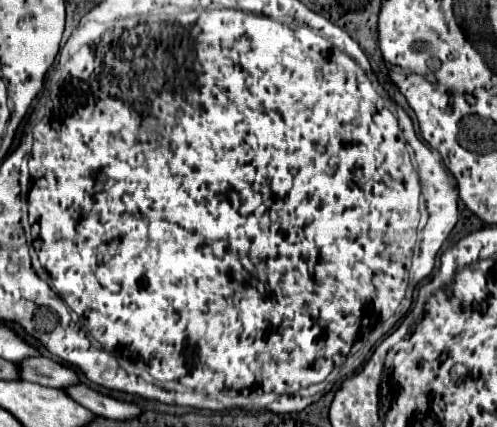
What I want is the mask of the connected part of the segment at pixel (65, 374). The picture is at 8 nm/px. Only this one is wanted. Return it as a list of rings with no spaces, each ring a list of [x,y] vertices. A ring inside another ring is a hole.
[[[34,357],[20,361],[20,375],[24,381],[40,383],[44,387],[56,387],[56,389],[66,389],[68,385],[80,385],[78,373],[58,361],[52,361],[48,357]]]

